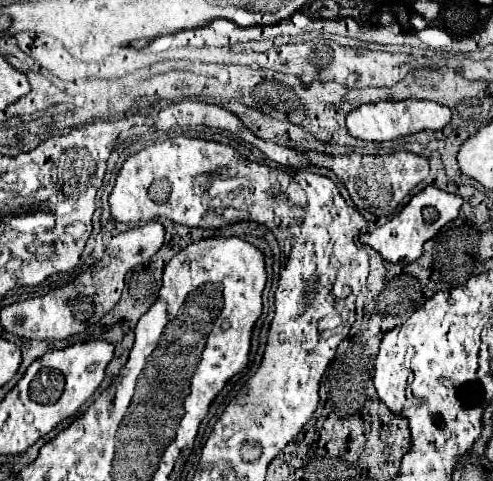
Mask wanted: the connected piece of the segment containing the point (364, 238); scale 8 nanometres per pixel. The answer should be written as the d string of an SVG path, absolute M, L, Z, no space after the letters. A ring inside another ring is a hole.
M428 185L410 199L410 203L400 211L400 215L396 215L386 225L374 229L372 233L360 235L360 241L364 245L370 245L372 249L376 249L390 263L400 263L400 265L412 263L424 253L424 249L422 249L424 243L428 239L432 239L444 225L448 225L450 221L454 221L458 217L460 205L462 205L462 197Z

